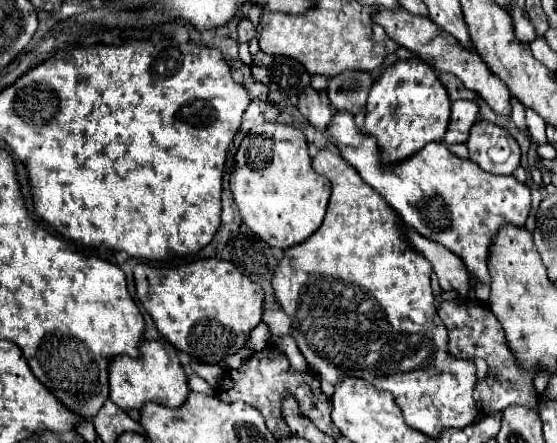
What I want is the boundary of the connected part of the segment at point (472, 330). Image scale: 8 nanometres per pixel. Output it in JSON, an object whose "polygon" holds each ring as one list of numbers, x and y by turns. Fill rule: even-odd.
{"polygon":[[470,299,466,305,458,301,444,301,438,309,440,319,448,327,450,337,450,353,458,359,474,359,482,357,492,371,496,371,496,377,486,377,484,381,476,383,474,399,480,415,498,413,504,411,508,405,522,405,526,409,536,409,540,395,534,389,534,369,522,369,516,361,516,355,508,347,508,341,504,337,500,321,492,315,490,309,482,309,474,299]]}

